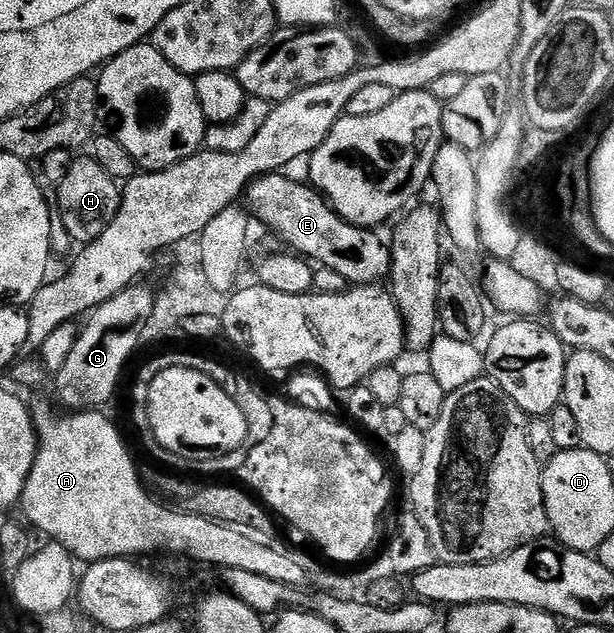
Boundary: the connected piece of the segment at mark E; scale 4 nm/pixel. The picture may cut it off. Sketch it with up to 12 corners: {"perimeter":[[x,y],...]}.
{"perimeter":[[251,182],[248,212],[350,286],[380,286],[393,250],[312,184]]}

